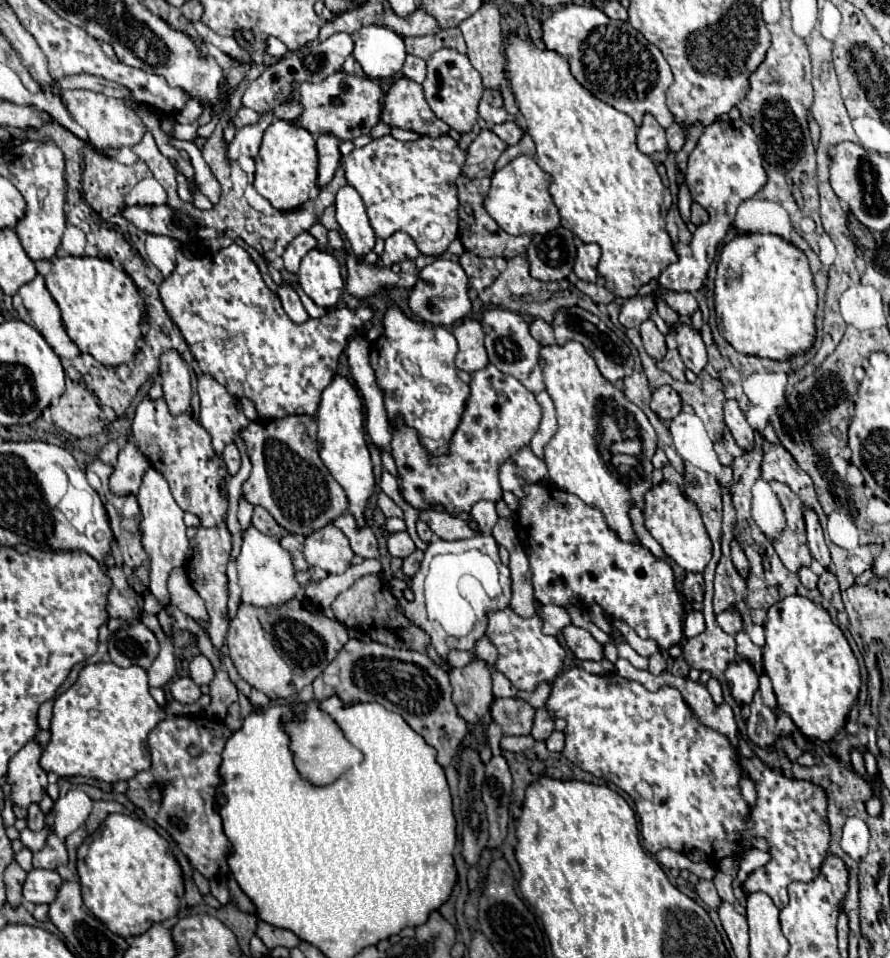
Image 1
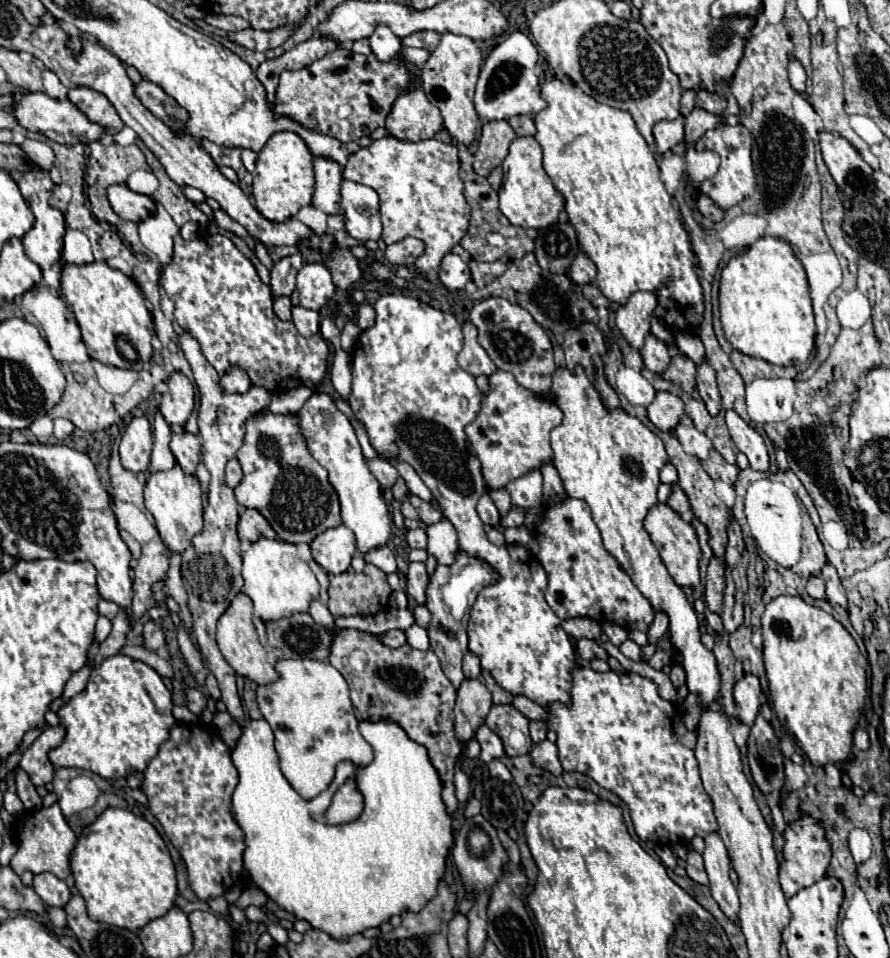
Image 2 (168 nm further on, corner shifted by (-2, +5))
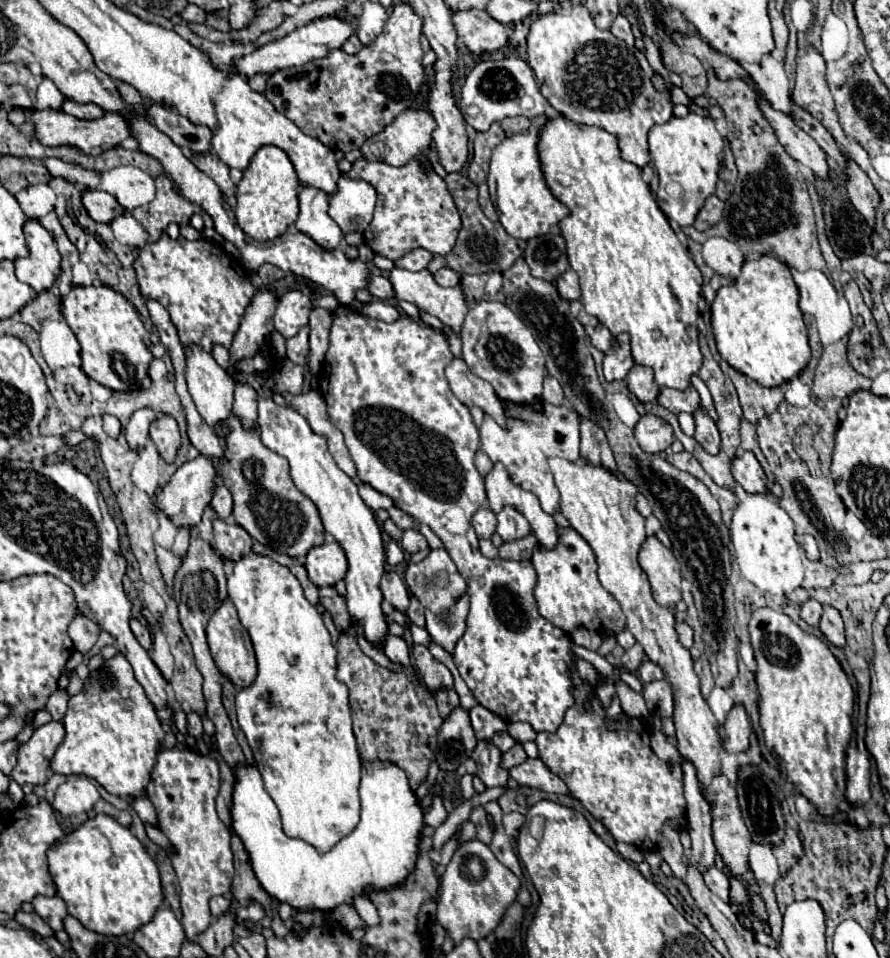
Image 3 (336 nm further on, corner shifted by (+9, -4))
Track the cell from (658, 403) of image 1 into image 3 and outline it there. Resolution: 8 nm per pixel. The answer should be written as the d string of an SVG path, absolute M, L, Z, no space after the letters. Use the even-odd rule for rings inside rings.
M654 413L640 417L638 425L634 427L634 437L646 453L662 453L674 441L670 423L662 417L656 417Z

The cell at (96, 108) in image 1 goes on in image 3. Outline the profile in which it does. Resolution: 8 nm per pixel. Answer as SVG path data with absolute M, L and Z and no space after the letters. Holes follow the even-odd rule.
M66 99L62 105L62 111L68 115L74 115L78 119L100 119L104 115L104 111L96 105L96 103L76 103L72 99Z

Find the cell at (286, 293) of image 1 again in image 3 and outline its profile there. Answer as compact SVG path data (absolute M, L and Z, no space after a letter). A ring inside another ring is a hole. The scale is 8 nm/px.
M302 327L294 337L286 341L286 359L298 365L306 365L306 355L308 355L308 327Z

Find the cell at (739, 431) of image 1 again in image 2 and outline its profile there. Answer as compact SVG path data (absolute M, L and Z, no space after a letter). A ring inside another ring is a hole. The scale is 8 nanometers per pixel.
M727 410L725 418L727 418L731 438L737 446L737 450L747 456L749 466L753 470L767 472L769 470L769 454L767 454L767 446L765 446L763 438L745 420L741 420L733 410Z

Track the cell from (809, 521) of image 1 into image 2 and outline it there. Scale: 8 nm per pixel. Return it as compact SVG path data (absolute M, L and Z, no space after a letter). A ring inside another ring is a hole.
M827 564L823 568L823 574L821 576L823 576L825 584L827 584L827 602L831 606L841 606L843 610L847 610L847 594L845 594L845 590L841 586L841 580L837 576L837 570L831 564Z

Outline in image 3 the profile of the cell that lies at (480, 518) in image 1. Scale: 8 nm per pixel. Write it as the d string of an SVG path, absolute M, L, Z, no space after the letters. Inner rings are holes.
M478 509L474 515L472 515L472 527L476 531L476 535L480 539L490 539L494 529L496 529L496 515L492 509Z

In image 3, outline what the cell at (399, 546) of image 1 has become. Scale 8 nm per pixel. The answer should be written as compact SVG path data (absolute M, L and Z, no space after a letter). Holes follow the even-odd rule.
M408 529L408 531L404 531L404 537L402 537L400 545L402 545L402 549L408 551L408 553L416 553L416 551L428 549L428 543L426 543L424 535L420 535L416 529Z

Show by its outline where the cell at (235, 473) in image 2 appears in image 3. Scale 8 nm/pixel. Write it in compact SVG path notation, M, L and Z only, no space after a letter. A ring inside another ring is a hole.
M218 481L210 505L214 507L214 511L220 519L230 519L230 515L232 515L232 495L222 481Z

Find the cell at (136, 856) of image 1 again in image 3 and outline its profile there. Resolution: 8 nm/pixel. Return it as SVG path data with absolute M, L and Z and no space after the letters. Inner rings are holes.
M96 815L82 823L76 831L60 839L48 849L48 867L56 885L56 893L66 901L68 913L76 917L86 929L102 935L126 935L146 925L156 909L162 905L160 873L146 847L132 835L128 827L122 827L108 815Z

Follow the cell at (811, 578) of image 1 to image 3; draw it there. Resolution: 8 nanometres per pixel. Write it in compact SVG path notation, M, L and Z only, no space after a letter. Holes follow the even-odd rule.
M806 599L802 605L800 605L800 617L804 621L808 621L810 625L818 625L818 619L822 615L822 605L816 601L816 599Z

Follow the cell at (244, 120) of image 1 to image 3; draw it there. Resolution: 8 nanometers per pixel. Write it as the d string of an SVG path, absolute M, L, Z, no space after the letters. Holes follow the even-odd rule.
M400 1L394 5L384 25L384 31L376 37L376 43L372 43L372 47L364 47L356 55L346 55L340 49L340 51L332 51L332 55L326 55L322 59L314 59L306 65L280 69L272 73L268 79L266 99L276 107L276 111L292 119L292 123L296 123L302 133L320 139L328 149L334 149L334 145L344 153L352 149L360 149L368 137L380 133L388 123L392 123L392 119L398 113L410 109L418 95L424 83L424 67L422 67L424 53L420 49L422 25L424 21L420 15L416 15L412 5Z

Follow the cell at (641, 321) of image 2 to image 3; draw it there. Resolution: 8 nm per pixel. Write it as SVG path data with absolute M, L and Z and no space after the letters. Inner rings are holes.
M620 333L612 339L612 345L604 355L604 377L608 381L624 381L632 365L634 359L630 351L630 335Z

